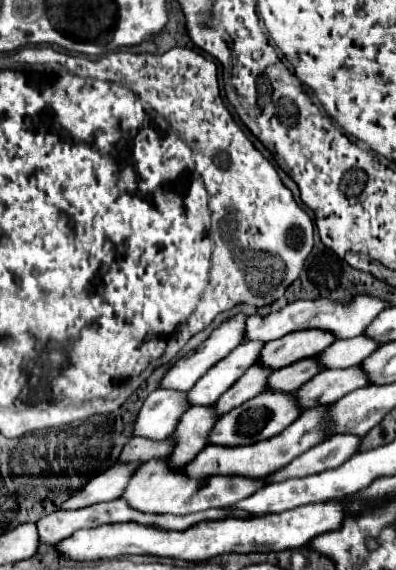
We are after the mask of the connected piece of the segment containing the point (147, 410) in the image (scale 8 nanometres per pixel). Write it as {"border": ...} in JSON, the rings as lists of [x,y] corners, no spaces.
{"border":[[[156,389],[150,393],[136,417],[134,435],[164,439],[178,425],[178,417],[192,405],[186,405],[186,393],[174,393],[170,389]]]}

